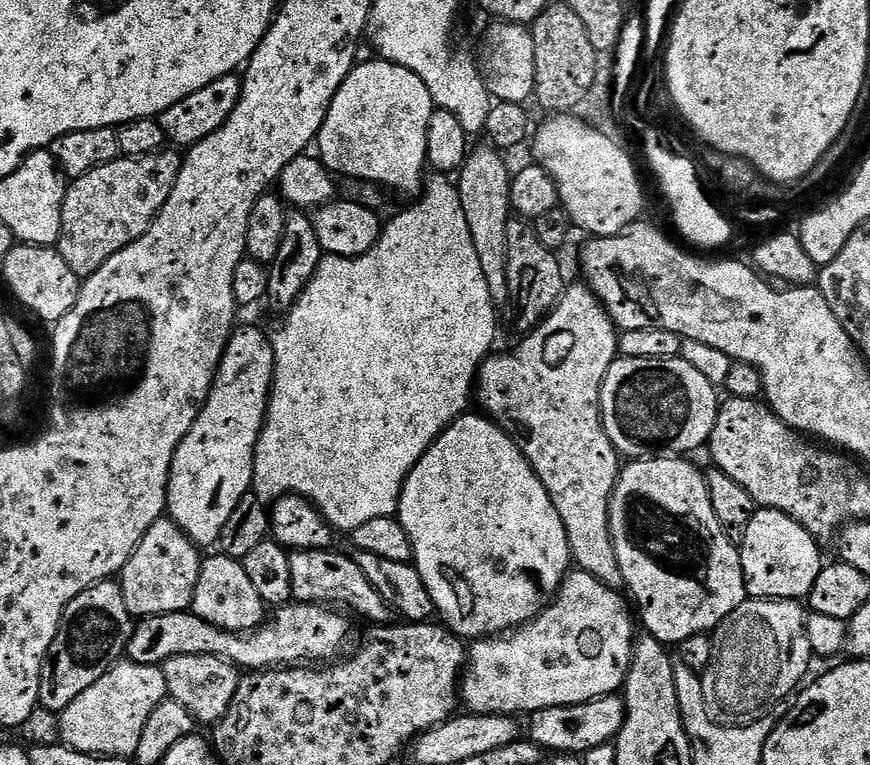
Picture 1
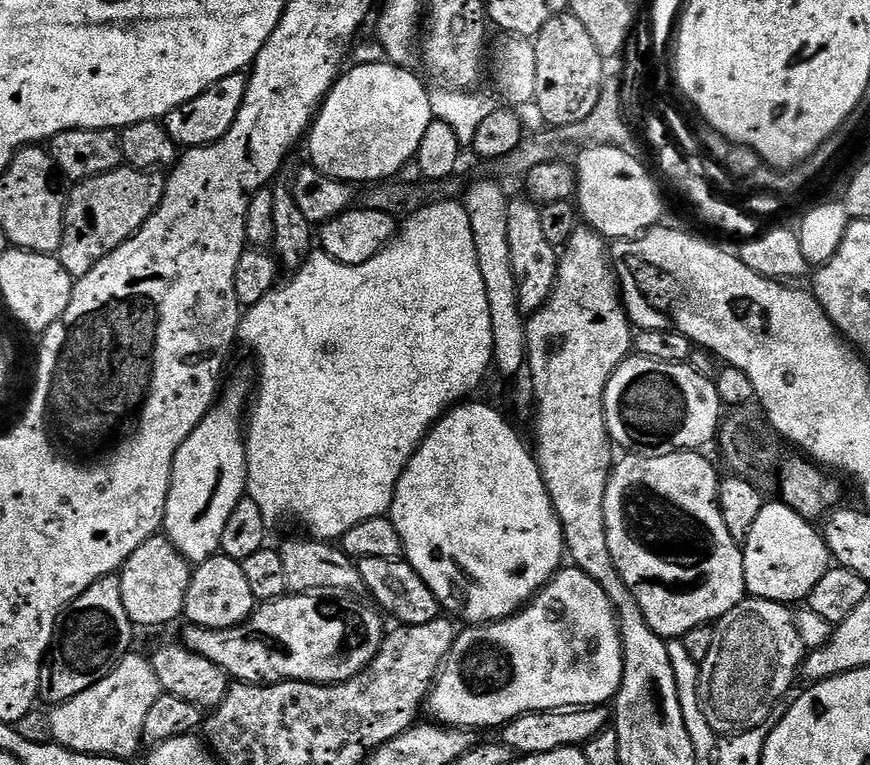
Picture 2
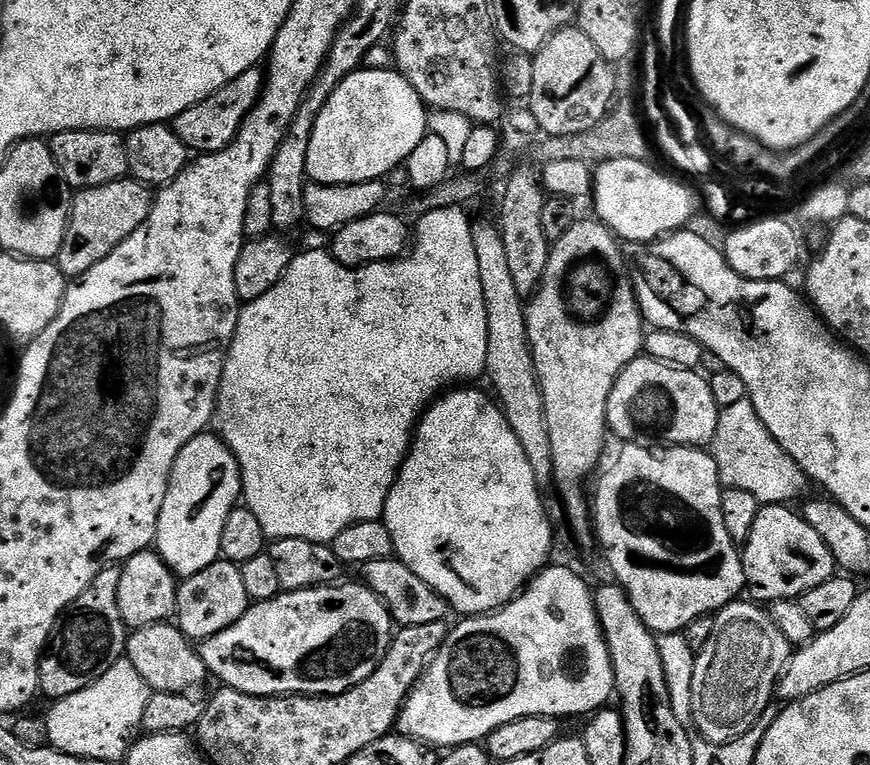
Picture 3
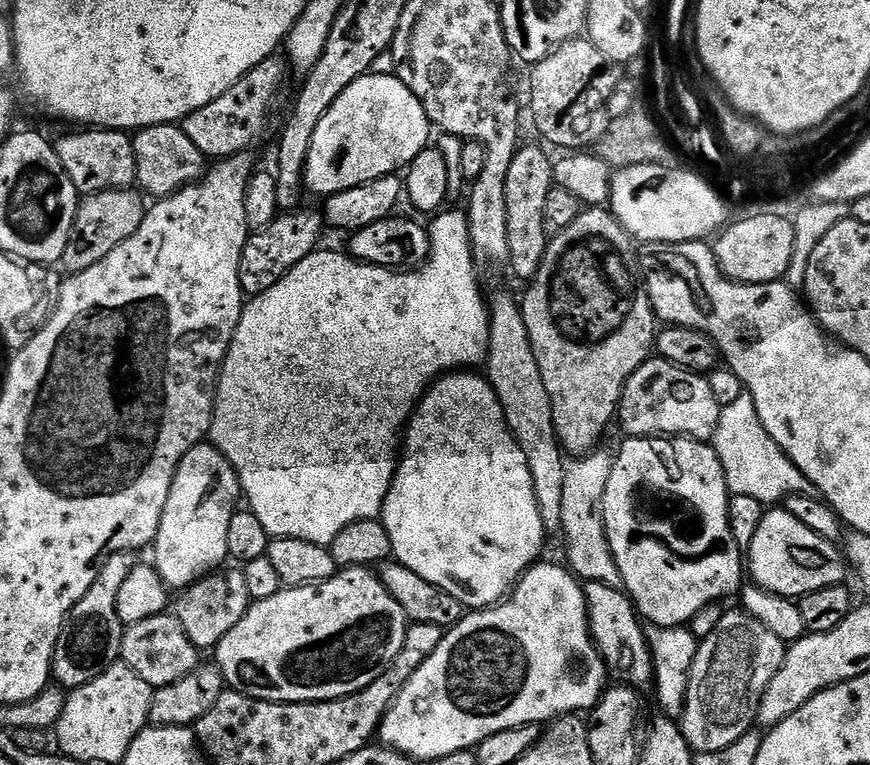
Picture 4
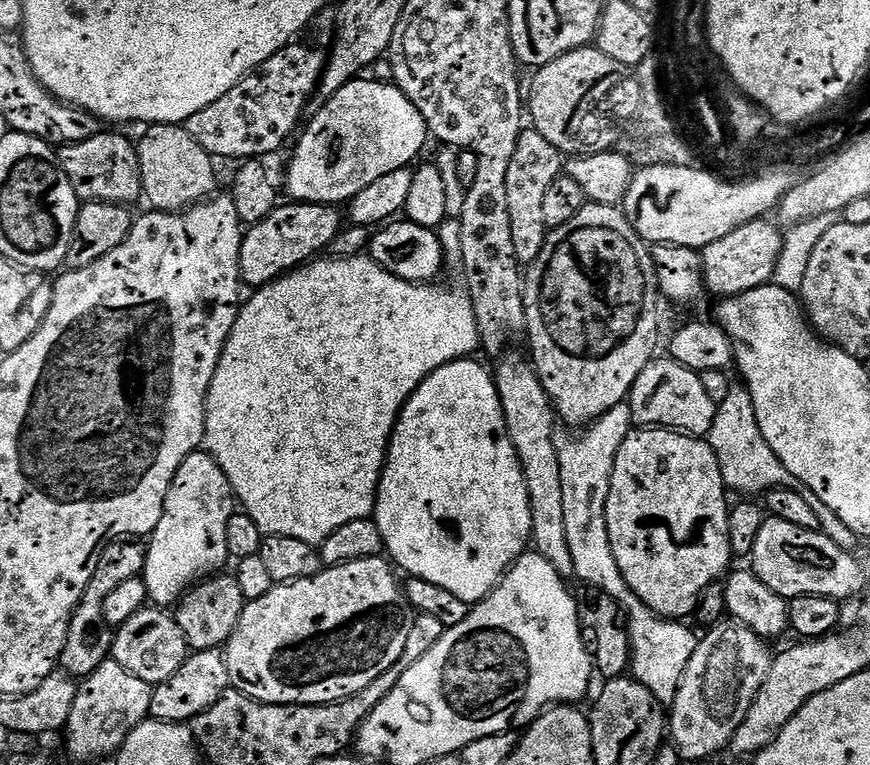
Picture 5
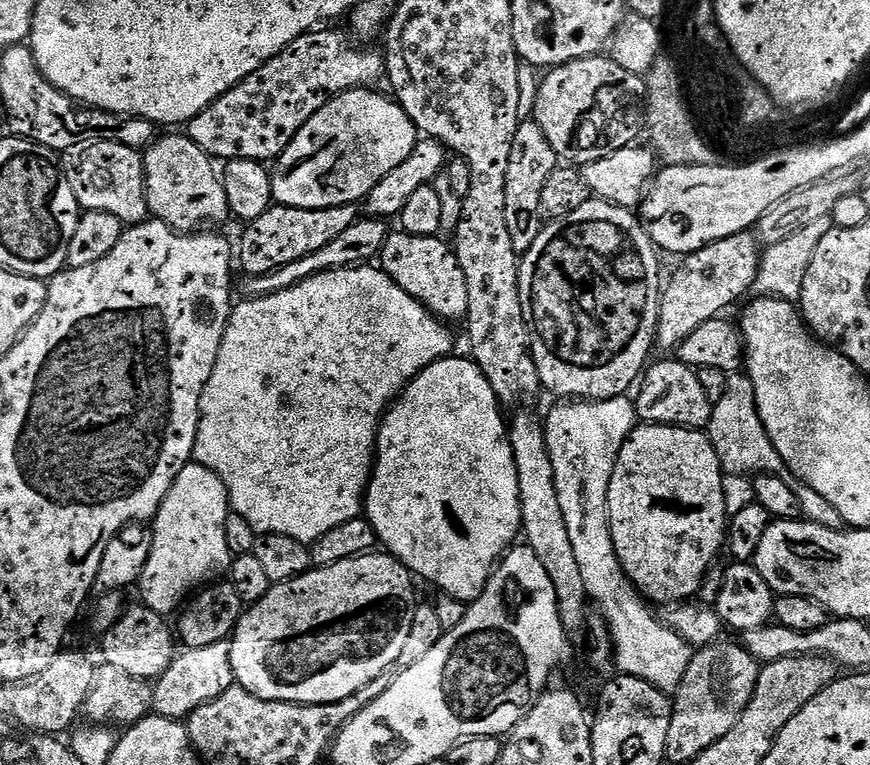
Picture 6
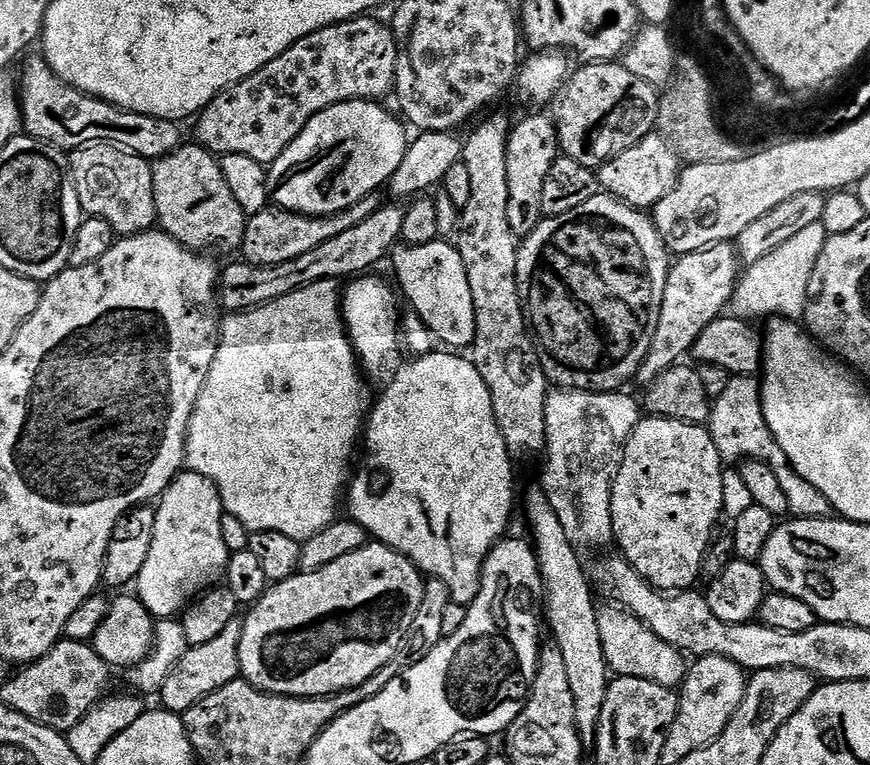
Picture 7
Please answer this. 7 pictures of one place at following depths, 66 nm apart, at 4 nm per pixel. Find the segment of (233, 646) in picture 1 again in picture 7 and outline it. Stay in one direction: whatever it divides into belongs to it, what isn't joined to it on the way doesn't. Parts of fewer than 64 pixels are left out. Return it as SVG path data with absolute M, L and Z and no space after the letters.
M369 542L365 544L362 550L354 550L354 554L346 554L346 558L338 558L338 562L330 562L330 566L326 566L322 570L314 570L313 572L300 572L297 575L290 577L288 580L281 580L273 583L265 592L264 597L258 603L251 605L247 609L248 617L243 617L242 623L244 629L242 630L242 642L240 643L240 676L247 680L248 683L253 684L254 687L260 689L261 692L270 692L274 696L335 696L338 692L345 692L347 688L356 688L360 684L365 684L369 678L375 676L378 672L383 672L389 667L388 663L396 656L396 651L405 647L408 639L408 631L410 630L410 622L414 622L414 614L418 614L418 606L422 606L422 598L424 597L424 585L426 583L425 577L422 575L419 568L416 567L412 561L408 560L401 552L395 552L394 549L386 547L386 545L379 542Z

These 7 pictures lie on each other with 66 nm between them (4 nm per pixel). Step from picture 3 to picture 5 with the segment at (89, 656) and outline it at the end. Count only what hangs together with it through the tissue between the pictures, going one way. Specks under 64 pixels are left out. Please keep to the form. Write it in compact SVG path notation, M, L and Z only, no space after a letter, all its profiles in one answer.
M117 542L102 550L102 558L98 558L98 570L94 570L94 578L90 586L86 586L84 597L72 611L72 621L68 623L68 637L58 661L59 667L73 678L83 678L94 674L98 666L102 666L112 655L113 625L106 622L104 603L107 596L122 582L139 577L144 571L144 563L148 557L147 547L140 542Z

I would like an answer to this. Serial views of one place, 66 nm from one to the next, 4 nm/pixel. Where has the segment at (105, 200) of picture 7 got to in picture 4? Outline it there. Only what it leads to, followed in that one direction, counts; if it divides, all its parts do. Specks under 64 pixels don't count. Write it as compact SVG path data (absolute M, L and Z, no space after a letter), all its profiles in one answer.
M94 128L87 130L72 130L69 136L64 136L61 140L55 141L58 162L62 162L62 170L74 182L76 191L81 197L93 196L99 192L109 192L119 188L131 189L136 184L136 163L134 162L134 146L132 145L132 136L127 131L117 130L115 128Z

